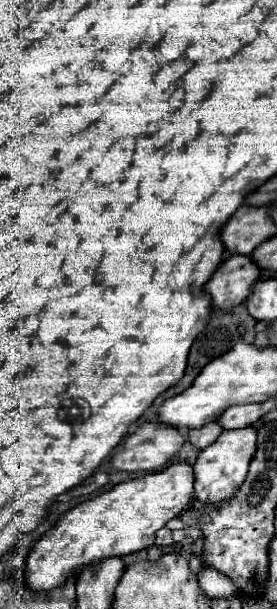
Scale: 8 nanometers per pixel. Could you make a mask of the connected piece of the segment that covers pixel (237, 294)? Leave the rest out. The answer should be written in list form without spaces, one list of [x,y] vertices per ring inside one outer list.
[[[228,256],[204,288],[216,308],[232,310],[246,300],[258,278],[260,268],[250,256]]]

